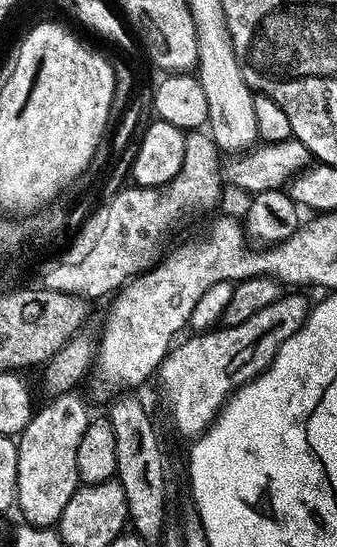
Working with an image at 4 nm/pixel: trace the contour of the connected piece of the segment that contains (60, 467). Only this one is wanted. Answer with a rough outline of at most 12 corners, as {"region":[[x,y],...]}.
{"region":[[50,398],[18,438],[17,509],[58,526],[81,488],[93,415]]}

